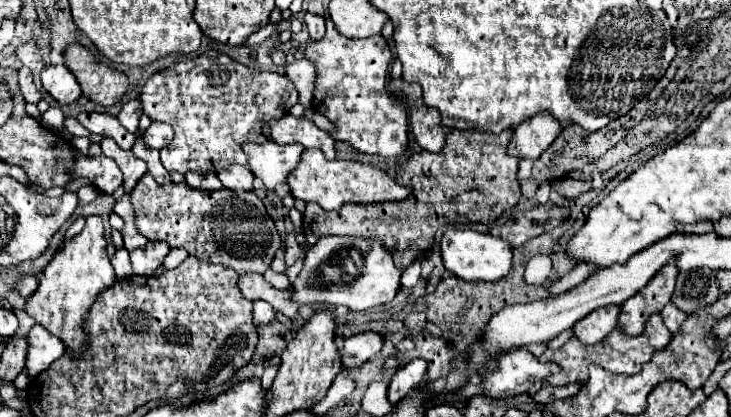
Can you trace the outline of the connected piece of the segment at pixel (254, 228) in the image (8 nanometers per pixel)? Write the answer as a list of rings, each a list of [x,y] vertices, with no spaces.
[[[147,172],[131,190],[131,204],[135,210],[135,228],[147,240],[163,240],[171,248],[185,248],[191,256],[229,266],[237,274],[265,274],[281,246],[275,222],[253,190],[197,190],[187,182],[157,184]]]

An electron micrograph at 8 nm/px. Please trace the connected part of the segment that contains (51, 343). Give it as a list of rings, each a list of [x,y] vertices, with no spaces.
[[[35,324],[27,334],[29,354],[27,354],[27,370],[31,376],[39,376],[51,362],[59,360],[65,352],[65,344],[61,338],[51,334],[45,326]]]

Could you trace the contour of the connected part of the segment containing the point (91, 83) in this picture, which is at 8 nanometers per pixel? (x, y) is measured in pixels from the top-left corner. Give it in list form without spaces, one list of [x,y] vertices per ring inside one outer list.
[[[81,44],[65,48],[65,64],[75,74],[83,96],[105,108],[117,104],[129,88],[129,80],[123,72],[111,70]]]

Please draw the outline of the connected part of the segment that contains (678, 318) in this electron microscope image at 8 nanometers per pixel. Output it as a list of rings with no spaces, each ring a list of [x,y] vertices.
[[[669,302],[667,306],[665,306],[665,310],[661,310],[661,316],[663,316],[663,322],[665,322],[665,326],[675,334],[677,330],[679,330],[679,326],[681,326],[681,322],[687,318],[687,314],[683,312],[683,310],[679,310],[673,302]]]

